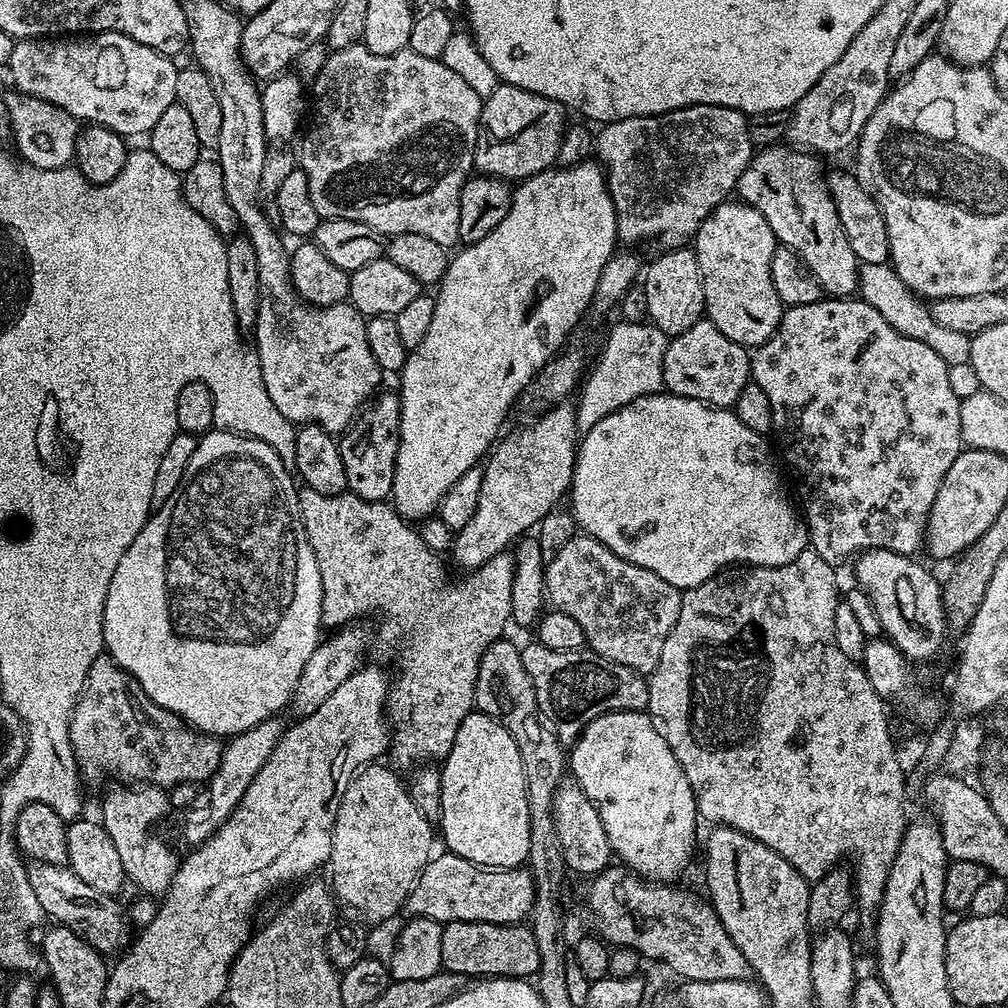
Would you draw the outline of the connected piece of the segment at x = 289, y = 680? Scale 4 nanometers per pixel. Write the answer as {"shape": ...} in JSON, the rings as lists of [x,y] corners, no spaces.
{"shape":[[[213,430],[203,433],[197,439],[190,466],[186,466],[186,474],[178,490],[167,504],[149,515],[138,538],[130,542],[130,550],[122,554],[122,562],[118,562],[114,578],[110,578],[110,590],[104,603],[104,646],[107,655],[123,672],[128,673],[151,703],[179,716],[188,727],[203,732],[205,736],[231,738],[289,707],[298,678],[302,678],[302,670],[306,662],[310,662],[310,654],[314,654],[322,639],[321,618],[322,578],[300,521],[300,497],[293,473],[282,466],[282,458],[278,458],[266,442],[249,436],[236,436],[233,432]]]}

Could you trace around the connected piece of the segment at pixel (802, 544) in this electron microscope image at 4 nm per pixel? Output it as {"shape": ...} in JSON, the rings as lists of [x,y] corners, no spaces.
{"shape":[[[655,394],[639,397],[621,409],[606,414],[589,427],[588,433],[583,433],[576,449],[576,465],[572,475],[570,489],[570,511],[576,517],[579,531],[585,536],[593,536],[602,546],[614,550],[618,558],[626,558],[626,562],[634,562],[634,566],[642,566],[658,578],[670,582],[670,586],[678,589],[693,588],[706,582],[718,572],[723,572],[729,566],[755,566],[769,568],[782,566],[798,554],[802,554],[809,547],[808,529],[801,513],[792,509],[776,472],[772,469],[772,456],[768,453],[768,444],[763,435],[750,426],[742,426],[735,411],[726,408],[713,408],[710,404],[703,404],[701,400],[691,400],[685,396],[671,394]]]}

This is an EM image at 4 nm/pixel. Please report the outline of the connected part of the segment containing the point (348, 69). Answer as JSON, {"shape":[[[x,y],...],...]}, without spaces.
{"shape":[[[363,43],[352,44],[349,48],[337,48],[329,51],[325,65],[310,84],[310,114],[312,125],[304,136],[298,151],[298,166],[306,174],[310,182],[310,199],[314,201],[314,210],[326,220],[353,220],[362,222],[385,237],[391,238],[398,234],[423,234],[438,242],[443,248],[451,249],[460,239],[458,234],[458,218],[460,217],[460,199],[462,186],[473,175],[476,159],[476,139],[480,133],[480,105],[482,98],[470,85],[450,66],[439,59],[422,58],[422,54],[414,54],[407,50],[393,56],[375,56]]]}

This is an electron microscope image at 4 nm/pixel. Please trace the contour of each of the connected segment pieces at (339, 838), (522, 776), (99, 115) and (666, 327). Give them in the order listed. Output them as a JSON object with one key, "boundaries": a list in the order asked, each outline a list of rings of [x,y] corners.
{"boundaries":[[[[373,762],[359,769],[346,786],[346,794],[342,794],[342,802],[338,806],[334,822],[332,849],[327,862],[327,867],[332,868],[330,887],[335,899],[339,903],[341,900],[346,907],[353,908],[361,916],[361,921],[369,920],[372,924],[380,924],[383,920],[390,919],[399,908],[403,909],[407,905],[412,887],[418,882],[422,870],[434,855],[433,821],[427,820],[422,810],[414,806],[405,781],[400,781],[391,767],[383,768],[382,765],[383,763]]],[[[479,710],[469,712],[468,717],[462,722],[462,726],[458,726],[458,734],[454,738],[454,746],[450,750],[450,754],[442,761],[440,777],[442,778],[442,814],[438,821],[438,832],[439,835],[440,832],[444,835],[444,844],[448,847],[445,849],[451,855],[466,858],[471,864],[478,864],[482,868],[507,870],[521,867],[527,861],[530,850],[530,806],[526,798],[526,774],[522,770],[522,754],[518,754],[518,746],[512,735],[497,720],[490,718],[484,712]]],[[[97,32],[95,34],[84,34],[79,38],[37,38],[34,40],[16,40],[14,46],[14,54],[10,54],[10,62],[7,64],[7,71],[12,71],[12,80],[17,89],[23,95],[33,96],[39,100],[50,102],[54,106],[58,106],[62,110],[66,110],[69,114],[76,117],[77,121],[87,122],[92,126],[108,128],[111,132],[125,138],[131,136],[140,136],[151,133],[154,122],[158,122],[158,118],[162,118],[162,113],[166,110],[166,106],[176,103],[176,74],[177,65],[169,57],[163,56],[162,53],[156,52],[150,46],[142,46],[142,42],[134,42],[134,38],[123,36],[117,32]]],[[[681,246],[659,253],[661,256],[642,272],[648,320],[668,338],[690,330],[705,315],[704,280],[698,270],[698,258],[691,247]]]]}

